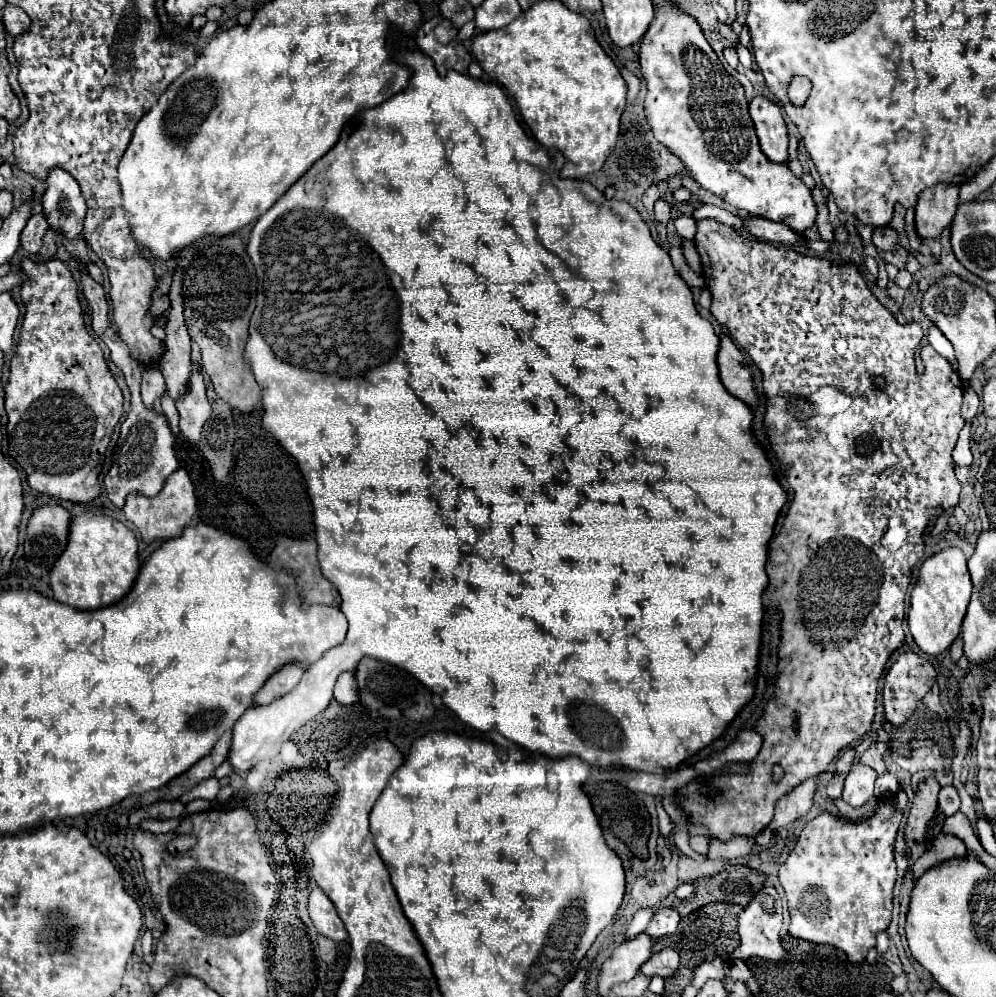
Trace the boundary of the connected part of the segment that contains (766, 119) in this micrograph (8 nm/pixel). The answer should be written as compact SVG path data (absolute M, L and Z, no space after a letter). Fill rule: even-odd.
M756 96L750 102L750 116L760 140L762 152L772 162L786 162L788 156L788 128L780 108L766 96Z

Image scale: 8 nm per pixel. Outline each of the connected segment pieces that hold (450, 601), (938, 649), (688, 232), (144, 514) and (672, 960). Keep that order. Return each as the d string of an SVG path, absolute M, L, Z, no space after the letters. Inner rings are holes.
M418 48L414 50L398 50L392 54L396 62L412 70L410 84L400 94L392 96L380 106L364 110L350 118L340 134L336 146L320 158L268 212L264 212L256 226L250 232L246 252L256 268L258 276L258 292L256 292L256 310L250 320L250 336L244 346L244 364L252 370L260 390L262 390L262 430L270 434L288 454L298 462L298 468L306 480L308 496L314 508L314 526L316 526L316 542L318 542L318 562L322 568L324 578L328 578L342 596L340 610L348 618L348 636L346 640L332 648L316 660L302 676L300 684L288 692L286 696L266 704L266 706L252 706L248 708L238 722L234 724L234 738L232 748L228 754L230 764L234 770L250 770L262 760L274 758L280 752L280 746L304 724L316 718L332 700L332 690L336 678L342 672L354 670L362 656L370 656L374 660L388 662L396 668L406 670L414 678L418 678L432 694L438 694L442 702L468 726L490 732L496 728L498 734L516 742L518 746L538 752L546 758L566 758L578 756L592 766L626 766L642 772L662 774L666 768L676 768L680 762L696 754L700 748L708 746L716 740L726 726L734 720L740 708L752 698L754 694L754 678L756 678L756 664L758 664L758 650L760 650L760 622L762 622L762 592L768 586L766 576L766 546L772 538L774 524L778 512L786 504L786 492L778 484L772 464L766 458L764 450L758 446L750 424L752 424L752 410L742 400L734 398L718 378L716 366L716 352L718 352L718 336L708 320L704 320L694 306L692 292L688 284L676 274L670 256L652 240L648 226L640 218L640 214L622 200L608 200L602 192L598 192L590 182L576 180L576 178L560 178L560 164L562 154L554 150L544 150L536 146L518 124L512 106L508 104L506 94L498 84L486 84L478 78L460 72L448 72L448 76L436 74L434 62L420 54ZM300 230L306 230L306 238L312 238L312 252L308 256L300 256ZM354 302L354 314L350 320L348 306ZM288 358L300 358L294 364Z
M946 548L934 556L930 556L922 568L920 578L912 590L912 602L908 610L908 628L912 632L914 642L928 656L938 656L950 648L950 644L958 638L962 620L966 616L966 608L970 602L972 580L966 568L966 556L960 548Z
M680 216L674 224L676 224L676 230L678 230L678 234L680 234L682 238L688 238L688 240L692 240L692 238L694 238L696 222L694 222L694 218L692 218L692 216Z
M178 468L172 478L168 478L168 484L164 484L164 490L154 496L154 498L144 498L142 494L128 494L126 504L124 504L124 514L126 518L140 530L140 536L146 544L154 540L170 540L182 534L184 526L190 524L194 514L198 512L196 504L196 488L194 482L190 480L190 474L184 468Z
M666 948L666 950L662 950L662 952L656 952L656 954L652 954L652 958L642 966L642 974L646 974L646 976L662 976L662 978L666 978L666 976L672 976L676 970L678 970L678 952L674 952L674 950L670 950L670 948Z

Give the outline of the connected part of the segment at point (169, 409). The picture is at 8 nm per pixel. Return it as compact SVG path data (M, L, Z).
M166 394L162 396L162 412L164 412L166 420L168 420L170 430L172 430L172 432L180 432L180 428L178 428L178 410L176 410L174 402L172 402Z

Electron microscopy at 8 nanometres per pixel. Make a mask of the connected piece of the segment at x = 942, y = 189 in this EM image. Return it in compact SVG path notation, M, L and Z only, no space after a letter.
M936 184L924 190L916 204L916 230L920 238L934 238L952 224L958 208L958 186Z

